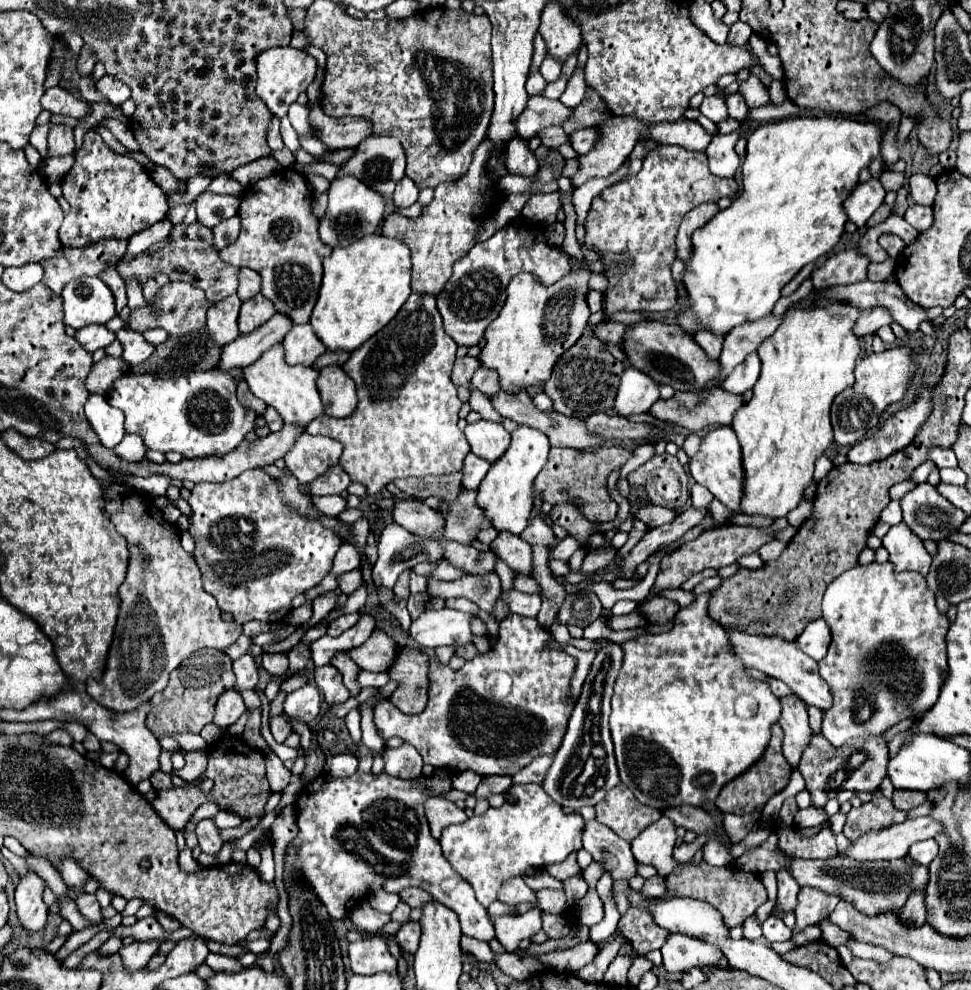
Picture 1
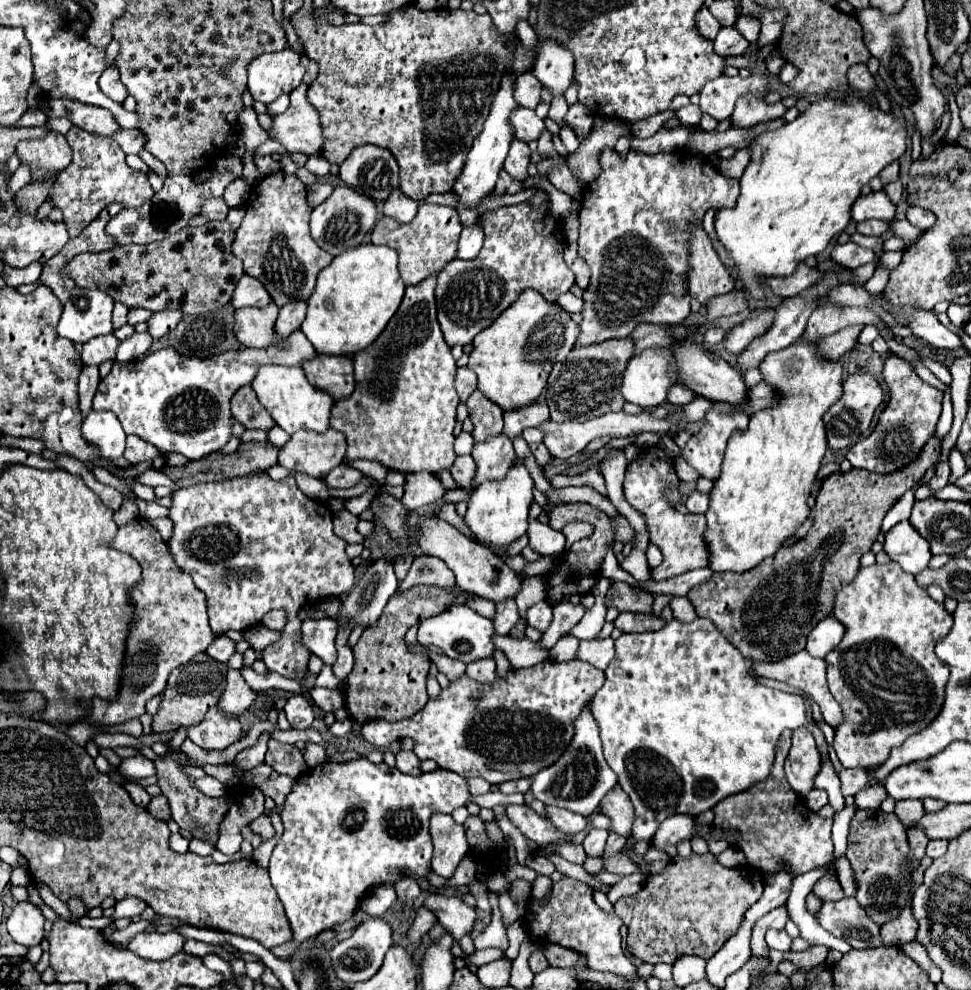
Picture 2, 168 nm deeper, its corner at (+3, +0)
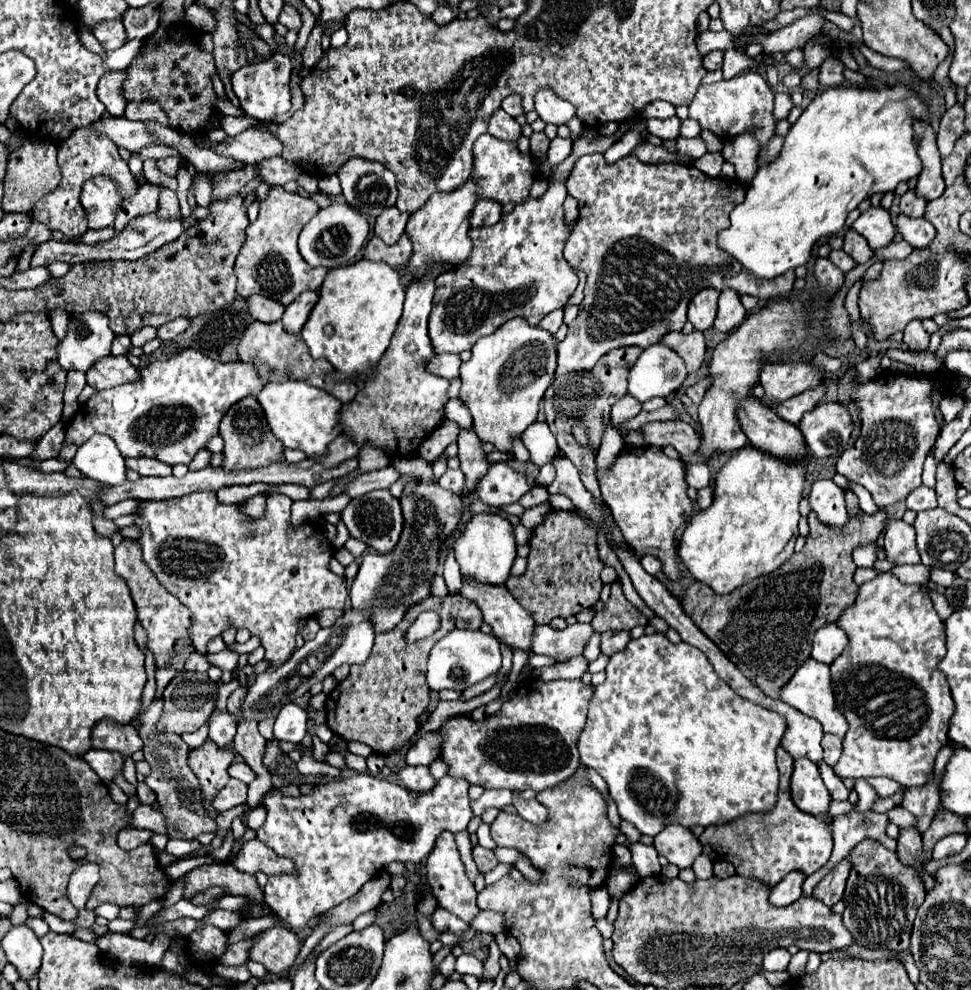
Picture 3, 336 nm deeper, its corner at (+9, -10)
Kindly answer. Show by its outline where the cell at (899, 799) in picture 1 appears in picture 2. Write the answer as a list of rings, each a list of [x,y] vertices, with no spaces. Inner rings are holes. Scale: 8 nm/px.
[[[903,800],[903,802],[897,802],[895,814],[905,824],[905,828],[909,828],[911,824],[919,822],[919,818],[923,818],[923,814],[925,814],[923,802],[921,800]]]

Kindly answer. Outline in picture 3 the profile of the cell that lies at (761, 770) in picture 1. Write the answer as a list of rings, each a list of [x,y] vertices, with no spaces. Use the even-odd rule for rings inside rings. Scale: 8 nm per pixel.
[[[777,748],[779,768],[779,796],[777,804],[769,812],[749,812],[727,824],[707,826],[701,834],[703,854],[713,862],[727,860],[735,866],[739,876],[761,880],[767,886],[781,882],[789,872],[803,872],[805,876],[817,872],[831,856],[833,838],[829,832],[829,816],[811,816],[801,812],[789,796],[789,778],[793,772],[793,758],[785,748]]]

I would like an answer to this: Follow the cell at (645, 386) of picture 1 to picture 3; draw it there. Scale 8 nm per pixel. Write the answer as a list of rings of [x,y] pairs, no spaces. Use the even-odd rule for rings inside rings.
[[[653,344],[643,350],[629,370],[629,396],[645,404],[653,398],[669,400],[681,388],[687,376],[683,360],[663,344]]]

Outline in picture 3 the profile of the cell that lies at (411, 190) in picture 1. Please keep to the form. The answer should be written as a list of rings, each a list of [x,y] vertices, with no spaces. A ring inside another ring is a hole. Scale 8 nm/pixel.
[[[395,206],[385,208],[383,214],[377,218],[375,222],[375,234],[385,242],[385,244],[393,244],[399,240],[399,236],[405,232],[409,214],[399,212]]]

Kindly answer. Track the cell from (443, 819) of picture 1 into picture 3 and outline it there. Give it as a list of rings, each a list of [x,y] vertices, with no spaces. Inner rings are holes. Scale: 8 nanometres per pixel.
[[[445,830],[445,832],[441,832],[437,836],[435,848],[429,854],[429,858],[427,858],[427,882],[429,882],[435,898],[439,900],[439,906],[443,906],[451,914],[459,916],[461,920],[471,922],[473,916],[479,912],[479,908],[475,904],[477,892],[475,892],[473,884],[469,882],[469,878],[465,876],[465,868],[463,868],[463,862],[461,862],[461,854],[459,854],[459,850],[455,846],[455,840],[453,840],[453,832],[447,832]]]

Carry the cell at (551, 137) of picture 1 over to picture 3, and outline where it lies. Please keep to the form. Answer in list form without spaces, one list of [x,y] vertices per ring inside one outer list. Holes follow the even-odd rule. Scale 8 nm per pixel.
[[[497,110],[491,118],[489,118],[489,134],[499,138],[499,140],[507,140],[507,142],[517,142],[521,136],[521,126],[515,118],[511,118],[505,110]]]

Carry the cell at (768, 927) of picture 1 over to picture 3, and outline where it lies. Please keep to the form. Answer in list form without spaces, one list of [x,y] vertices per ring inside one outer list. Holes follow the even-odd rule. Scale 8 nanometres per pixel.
[[[785,948],[769,950],[769,952],[765,952],[765,956],[763,956],[763,970],[773,970],[773,972],[787,970],[789,960],[791,960],[791,954],[789,954]]]

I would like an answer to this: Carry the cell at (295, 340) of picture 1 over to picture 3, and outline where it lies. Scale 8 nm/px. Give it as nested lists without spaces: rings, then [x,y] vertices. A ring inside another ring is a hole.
[[[183,350],[179,354],[173,354],[171,358],[155,360],[147,368],[141,368],[137,382],[101,390],[93,398],[89,398],[77,410],[73,420],[69,422],[65,440],[81,446],[95,432],[101,432],[115,440],[119,452],[125,458],[127,456],[133,456],[133,458],[147,456],[147,458],[157,458],[169,466],[189,464],[193,460],[193,456],[201,448],[205,448],[213,436],[219,434],[219,422],[221,422],[223,414],[229,410],[229,406],[249,394],[261,392],[263,386],[265,386],[265,382],[259,376],[257,366],[251,362],[227,362],[225,364],[225,362],[207,358],[197,350]]]

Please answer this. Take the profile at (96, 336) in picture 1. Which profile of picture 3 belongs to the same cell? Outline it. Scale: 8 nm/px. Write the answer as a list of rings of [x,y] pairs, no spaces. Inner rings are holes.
[[[105,356],[87,370],[87,384],[95,390],[115,388],[129,380],[137,380],[137,368],[131,366],[127,356]]]

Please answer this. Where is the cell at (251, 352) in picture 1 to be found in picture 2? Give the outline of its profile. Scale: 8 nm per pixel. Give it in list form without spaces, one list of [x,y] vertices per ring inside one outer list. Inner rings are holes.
[[[289,302],[279,310],[279,318],[275,324],[277,336],[287,338],[291,332],[299,330],[307,312],[307,302]]]

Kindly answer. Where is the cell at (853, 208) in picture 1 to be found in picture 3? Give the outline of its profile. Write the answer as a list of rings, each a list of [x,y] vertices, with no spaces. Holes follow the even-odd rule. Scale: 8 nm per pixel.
[[[871,206],[867,212],[863,212],[855,220],[853,230],[857,230],[861,236],[865,236],[873,250],[887,246],[895,236],[895,226],[891,222],[891,216],[881,206],[879,208]]]

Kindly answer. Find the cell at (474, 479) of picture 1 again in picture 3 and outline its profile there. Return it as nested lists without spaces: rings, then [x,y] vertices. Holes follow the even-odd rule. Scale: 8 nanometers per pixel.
[[[457,468],[457,470],[447,470],[447,472],[437,480],[437,484],[439,484],[441,488],[445,488],[445,490],[451,490],[451,492],[459,494],[461,488],[465,486],[465,474],[461,472],[461,468]]]

